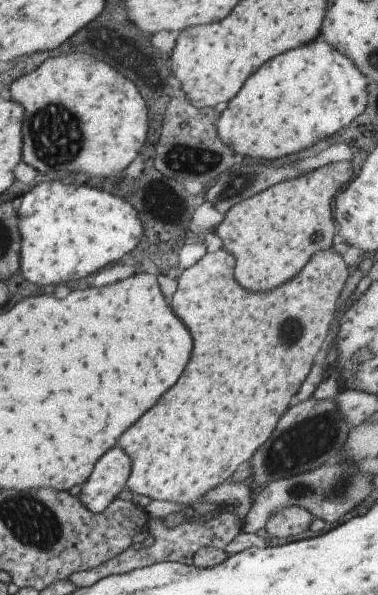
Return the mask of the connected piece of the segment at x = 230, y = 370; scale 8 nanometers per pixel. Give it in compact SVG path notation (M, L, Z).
M222 248L204 253L185 269L172 269L177 285L170 298L170 306L192 336L192 354L176 384L118 438L118 446L126 452L132 464L125 482L125 487L132 494L193 504L207 490L229 478L252 456L270 436L280 414L286 410L288 400L296 394L304 374L308 374L312 358L328 334L336 298L341 296L344 281L351 272L338 254L322 250L314 254L306 266L302 266L302 272L290 278L290 282L268 290L262 296L240 288L232 278L232 270L234 258Z

